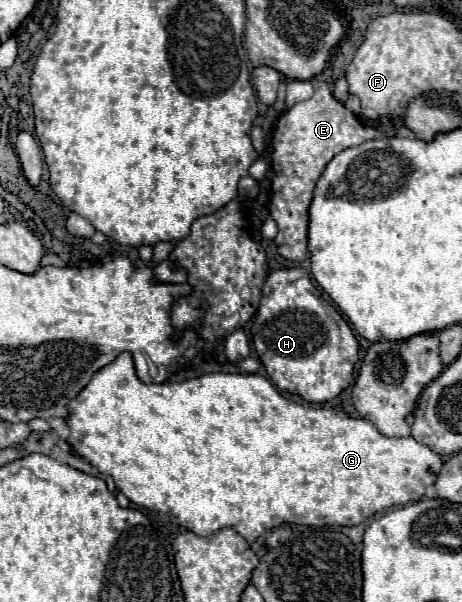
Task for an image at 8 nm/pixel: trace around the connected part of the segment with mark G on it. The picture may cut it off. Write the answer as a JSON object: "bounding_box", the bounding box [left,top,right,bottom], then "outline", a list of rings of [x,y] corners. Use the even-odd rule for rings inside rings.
{"bounding_box":[65,352,443,544],"outline":[[[123,352],[111,364],[103,366],[103,370],[95,372],[91,382],[67,404],[69,416],[65,418],[71,436],[67,438],[73,454],[87,460],[101,474],[113,476],[117,488],[137,506],[143,506],[151,512],[163,514],[173,524],[183,526],[199,536],[211,536],[221,528],[235,528],[249,544],[253,544],[263,532],[283,526],[283,524],[305,524],[305,526],[357,526],[371,518],[373,514],[407,504],[411,500],[419,500],[425,494],[425,488],[431,486],[443,466],[439,454],[419,444],[413,436],[407,438],[387,438],[383,436],[369,420],[351,418],[339,408],[313,408],[309,404],[291,402],[277,392],[277,388],[261,374],[203,374],[197,378],[187,378],[181,382],[163,382],[163,384],[145,384],[135,374],[133,356]]]}

